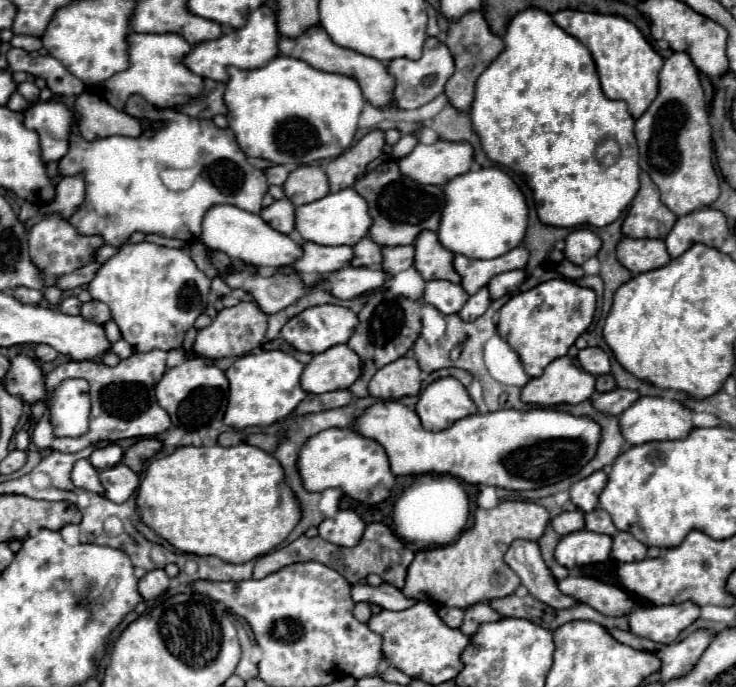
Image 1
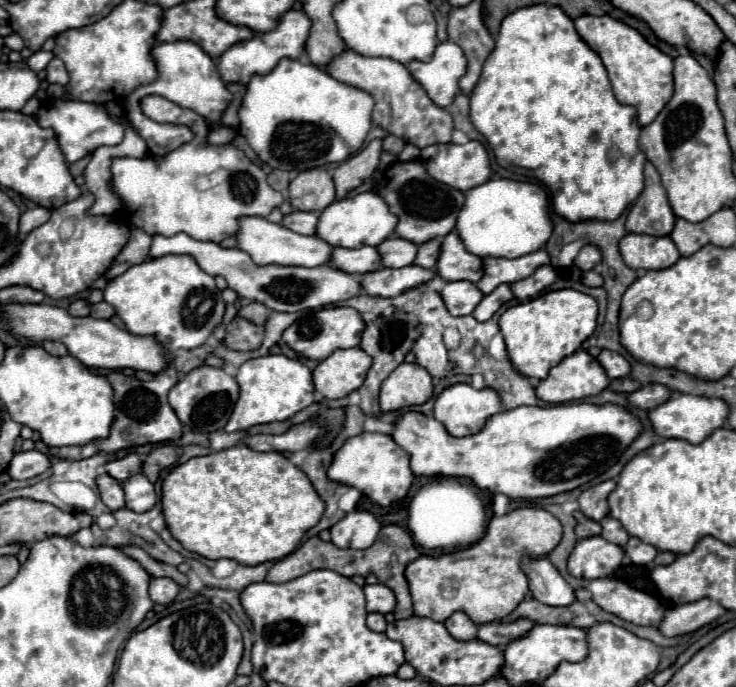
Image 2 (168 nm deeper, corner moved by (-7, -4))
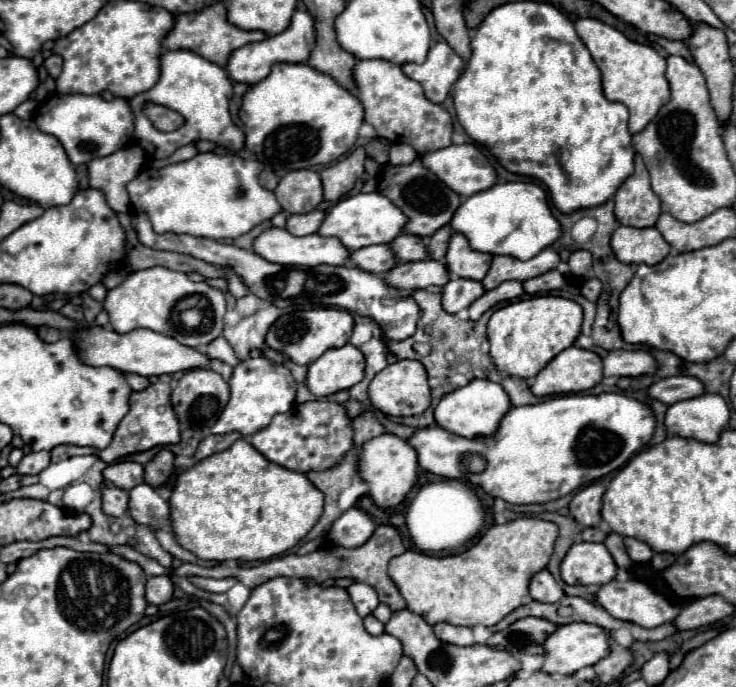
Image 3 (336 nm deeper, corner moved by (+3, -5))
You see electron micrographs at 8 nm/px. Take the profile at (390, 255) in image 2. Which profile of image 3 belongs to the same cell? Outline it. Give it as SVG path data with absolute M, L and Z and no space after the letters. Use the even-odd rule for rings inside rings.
M402 234L394 238L388 246L394 252L398 262L414 262L414 260L426 260L428 254L424 250L424 238L416 238L412 234Z

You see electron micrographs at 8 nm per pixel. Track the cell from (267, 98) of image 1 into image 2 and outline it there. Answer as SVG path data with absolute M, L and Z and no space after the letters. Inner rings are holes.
M282 59L268 75L252 77L242 107L238 111L238 117L240 117L240 133L246 137L248 145L256 151L256 155L262 161L266 161L274 169L306 171L326 163L346 161L350 155L358 153L372 127L372 109L374 99L366 91L354 89L330 77L324 69L312 63Z

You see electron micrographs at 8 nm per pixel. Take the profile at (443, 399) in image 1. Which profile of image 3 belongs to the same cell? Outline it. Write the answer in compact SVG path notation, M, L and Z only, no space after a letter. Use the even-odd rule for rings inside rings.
M472 380L464 388L456 388L442 396L434 410L434 420L440 428L464 436L464 438L482 438L496 432L496 426L500 418L510 410L508 394L504 394L504 388L490 380Z

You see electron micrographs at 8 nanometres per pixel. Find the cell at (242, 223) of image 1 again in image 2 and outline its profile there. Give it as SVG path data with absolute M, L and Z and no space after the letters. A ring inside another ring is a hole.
M242 217L240 219L240 229L236 233L238 247L246 253L250 253L252 261L258 265L302 265L302 267L318 267L330 261L332 257L332 245L322 241L316 235L300 235L294 233L282 225L270 223L264 217Z

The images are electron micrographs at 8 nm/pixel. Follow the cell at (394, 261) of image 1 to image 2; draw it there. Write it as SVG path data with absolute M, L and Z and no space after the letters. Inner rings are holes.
M430 239L426 243L422 243L418 247L418 255L416 255L416 265L422 265L426 269L432 269L434 267L434 261L438 261L438 245L442 241L440 239Z

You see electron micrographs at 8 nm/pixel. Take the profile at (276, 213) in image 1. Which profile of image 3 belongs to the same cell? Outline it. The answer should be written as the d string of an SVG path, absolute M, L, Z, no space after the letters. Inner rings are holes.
M312 210L308 214L292 214L286 220L286 230L294 236L308 236L320 228L322 220L324 220L324 212L320 210Z

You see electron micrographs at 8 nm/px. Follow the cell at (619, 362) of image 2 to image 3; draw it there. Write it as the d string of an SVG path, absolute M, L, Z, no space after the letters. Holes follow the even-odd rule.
M610 350L602 364L604 376L642 376L656 372L654 358L644 350Z

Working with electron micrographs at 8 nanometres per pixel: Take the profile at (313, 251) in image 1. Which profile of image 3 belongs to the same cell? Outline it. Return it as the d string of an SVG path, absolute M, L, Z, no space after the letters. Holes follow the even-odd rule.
M380 244L380 246L366 246L350 252L350 264L370 274L384 274L398 262L392 250L386 244Z

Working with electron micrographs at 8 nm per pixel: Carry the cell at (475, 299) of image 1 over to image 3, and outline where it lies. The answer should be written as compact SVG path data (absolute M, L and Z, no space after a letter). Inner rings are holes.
M512 280L512 282L502 282L500 286L496 286L494 290L488 290L484 296L480 296L476 302L470 304L468 312L470 312L470 320L478 320L486 310L490 310L494 304L504 302L504 300L514 300L518 296L522 296L522 282Z

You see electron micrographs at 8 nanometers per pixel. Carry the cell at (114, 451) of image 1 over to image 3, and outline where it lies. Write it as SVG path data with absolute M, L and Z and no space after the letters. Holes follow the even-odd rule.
M114 462L104 468L104 480L116 488L130 490L132 486L144 482L144 466L138 462Z

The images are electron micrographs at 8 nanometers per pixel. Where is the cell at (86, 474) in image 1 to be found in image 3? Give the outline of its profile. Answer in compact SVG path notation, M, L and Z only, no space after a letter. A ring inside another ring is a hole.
M104 484L102 488L102 512L108 516L122 516L128 508L128 492L116 486Z

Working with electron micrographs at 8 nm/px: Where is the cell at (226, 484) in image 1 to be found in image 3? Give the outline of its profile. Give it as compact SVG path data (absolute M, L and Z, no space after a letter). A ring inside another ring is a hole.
M240 438L228 450L202 458L192 468L176 476L170 496L170 524L176 542L200 560L254 562L280 556L296 546L320 518L322 506L324 496L316 490L316 486L312 486L312 482L308 482L306 474L266 460L248 440Z

